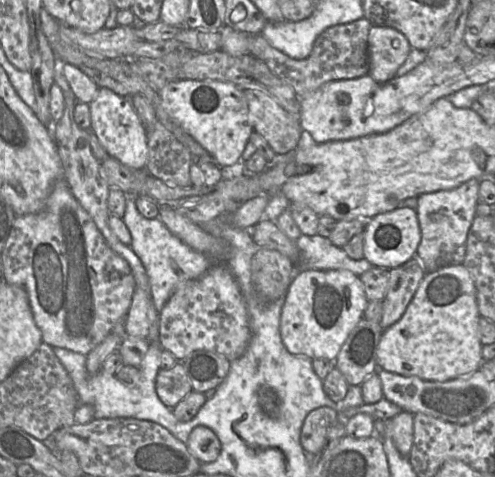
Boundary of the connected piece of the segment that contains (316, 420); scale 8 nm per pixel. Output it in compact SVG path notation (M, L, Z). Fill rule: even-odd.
M329 407L311 411L305 418L300 443L308 455L317 454L323 447L329 431L339 420L339 413Z

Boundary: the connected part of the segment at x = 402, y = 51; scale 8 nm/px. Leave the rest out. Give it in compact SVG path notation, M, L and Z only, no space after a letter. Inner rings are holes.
M372 25L368 34L368 74L378 83L386 83L396 76L410 50L408 40L400 31Z

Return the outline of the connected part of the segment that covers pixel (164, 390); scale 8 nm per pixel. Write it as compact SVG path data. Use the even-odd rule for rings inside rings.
M176 361L168 370L159 370L156 377L156 393L166 407L173 409L191 391L192 385L180 361Z

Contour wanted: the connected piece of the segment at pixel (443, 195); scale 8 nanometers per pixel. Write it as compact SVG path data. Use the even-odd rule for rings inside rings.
M470 179L450 190L419 195L417 216L421 240L416 250L416 257L426 273L462 264L466 254L468 231L476 217L476 206L479 203L479 184L478 179Z

